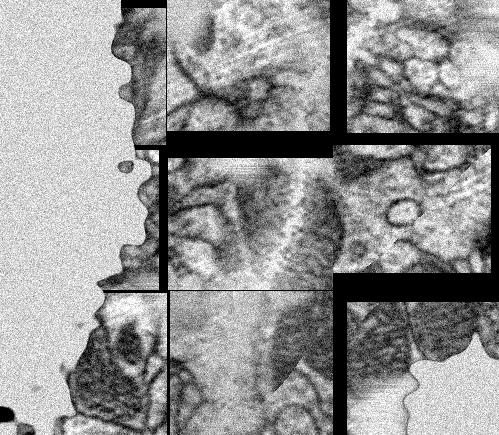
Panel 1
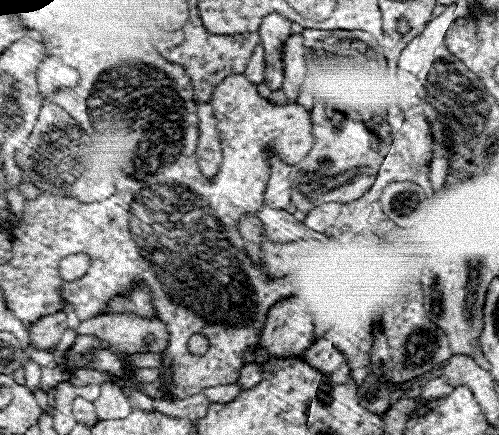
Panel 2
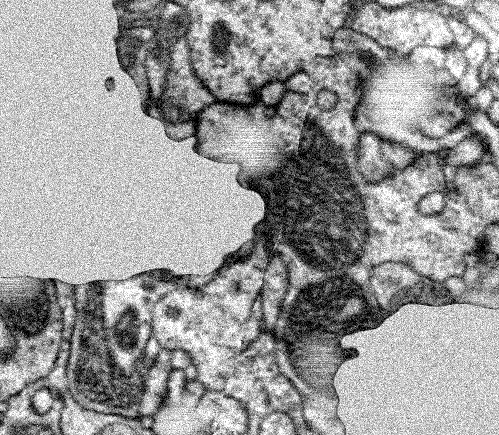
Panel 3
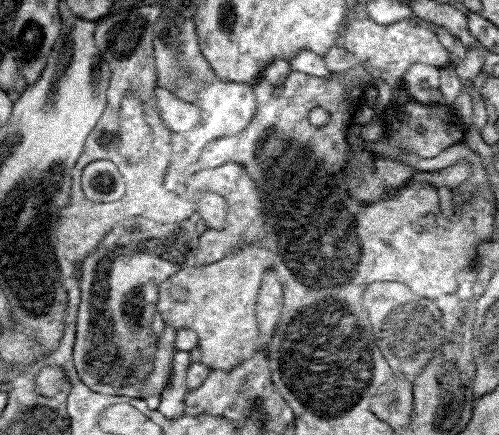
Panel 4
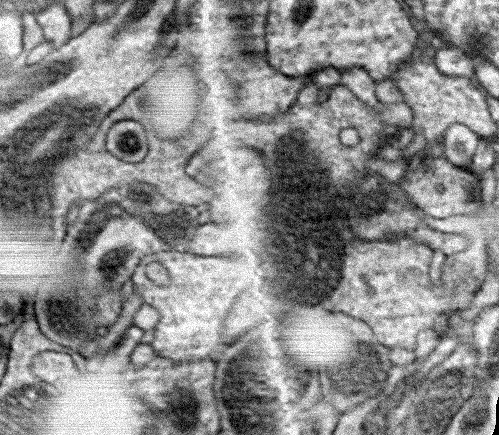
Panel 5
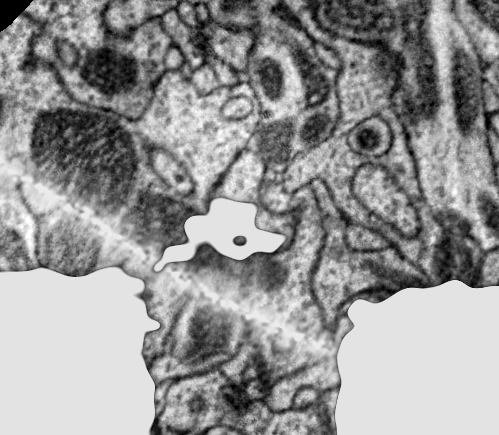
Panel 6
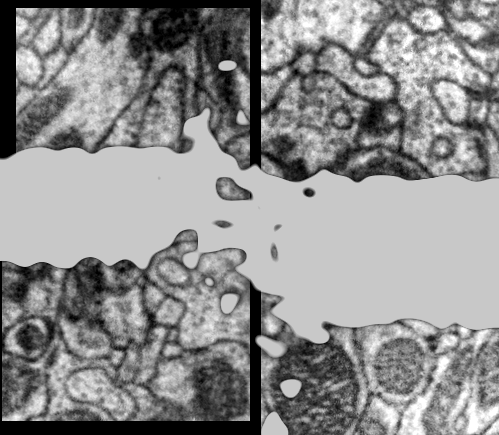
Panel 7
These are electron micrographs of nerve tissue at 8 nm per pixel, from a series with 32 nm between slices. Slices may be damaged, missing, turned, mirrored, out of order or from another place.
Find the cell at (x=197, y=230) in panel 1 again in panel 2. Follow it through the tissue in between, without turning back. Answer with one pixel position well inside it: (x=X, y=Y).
(x=278, y=259)

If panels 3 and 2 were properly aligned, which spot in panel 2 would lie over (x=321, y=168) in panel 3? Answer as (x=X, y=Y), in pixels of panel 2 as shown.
(x=188, y=277)

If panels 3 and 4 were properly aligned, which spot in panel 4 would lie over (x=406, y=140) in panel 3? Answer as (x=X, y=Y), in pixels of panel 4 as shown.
(x=400, y=159)

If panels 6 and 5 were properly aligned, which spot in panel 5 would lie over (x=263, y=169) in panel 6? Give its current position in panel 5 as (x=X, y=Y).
(x=203, y=225)

